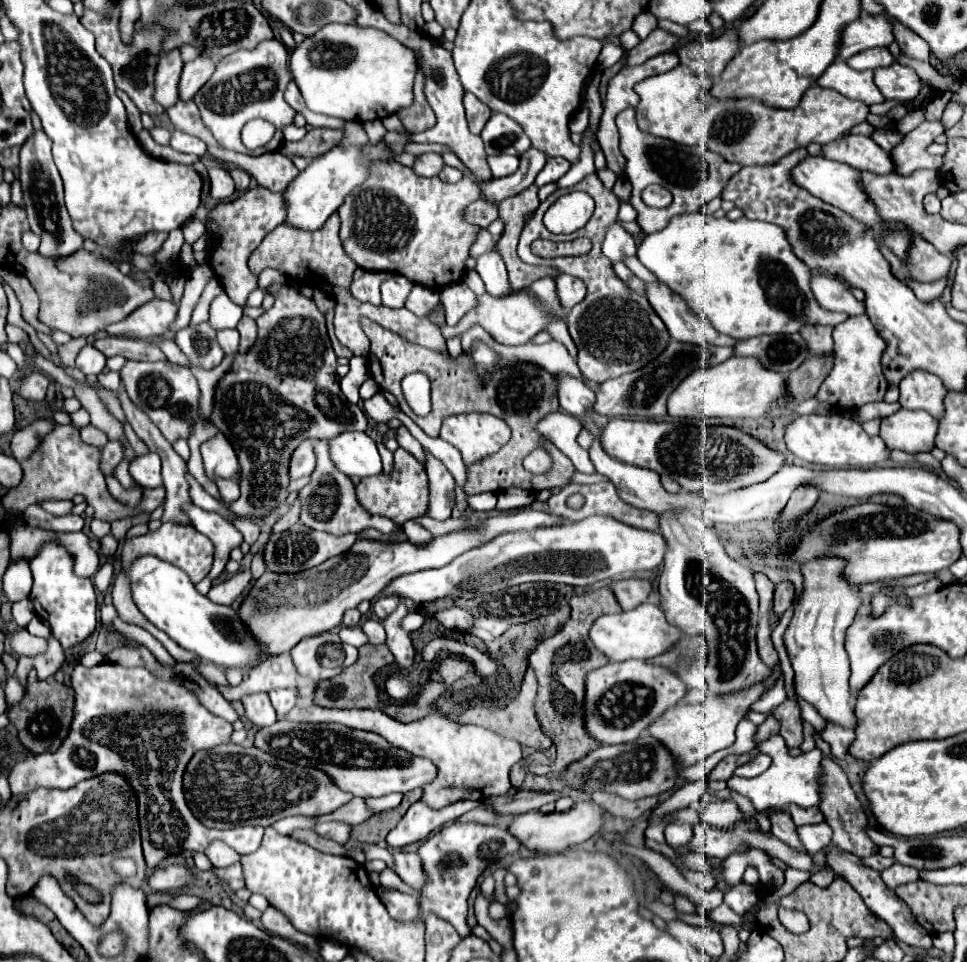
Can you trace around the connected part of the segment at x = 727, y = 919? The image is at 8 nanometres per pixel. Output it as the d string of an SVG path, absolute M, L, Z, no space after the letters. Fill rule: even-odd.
M720 905L718 909L714 909L710 917L712 917L716 923L726 923L726 925L736 925L736 927L740 927L740 925L746 921L744 915L734 913L728 905Z

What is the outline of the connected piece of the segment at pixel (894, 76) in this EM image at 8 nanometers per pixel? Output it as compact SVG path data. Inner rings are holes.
M896 61L890 67L876 69L874 83L886 99L898 99L898 101L914 99L922 89L922 83L914 73L914 69L904 67Z

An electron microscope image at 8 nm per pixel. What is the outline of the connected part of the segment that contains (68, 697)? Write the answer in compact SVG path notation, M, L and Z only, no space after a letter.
M30 671L26 679L26 691L22 701L8 709L10 723L18 729L18 741L24 747L30 747L34 753L46 753L58 749L62 745L62 739L66 739L70 733L72 715L74 715L72 687L58 683L56 679L40 681L36 677L36 671Z

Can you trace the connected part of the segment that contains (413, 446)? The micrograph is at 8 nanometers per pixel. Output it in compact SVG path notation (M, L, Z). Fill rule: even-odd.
M400 425L400 427L396 429L396 441L398 441L400 447L404 447L406 451L410 451L418 461L424 463L424 451L422 451L422 445L410 435L410 431L408 431L404 425Z

